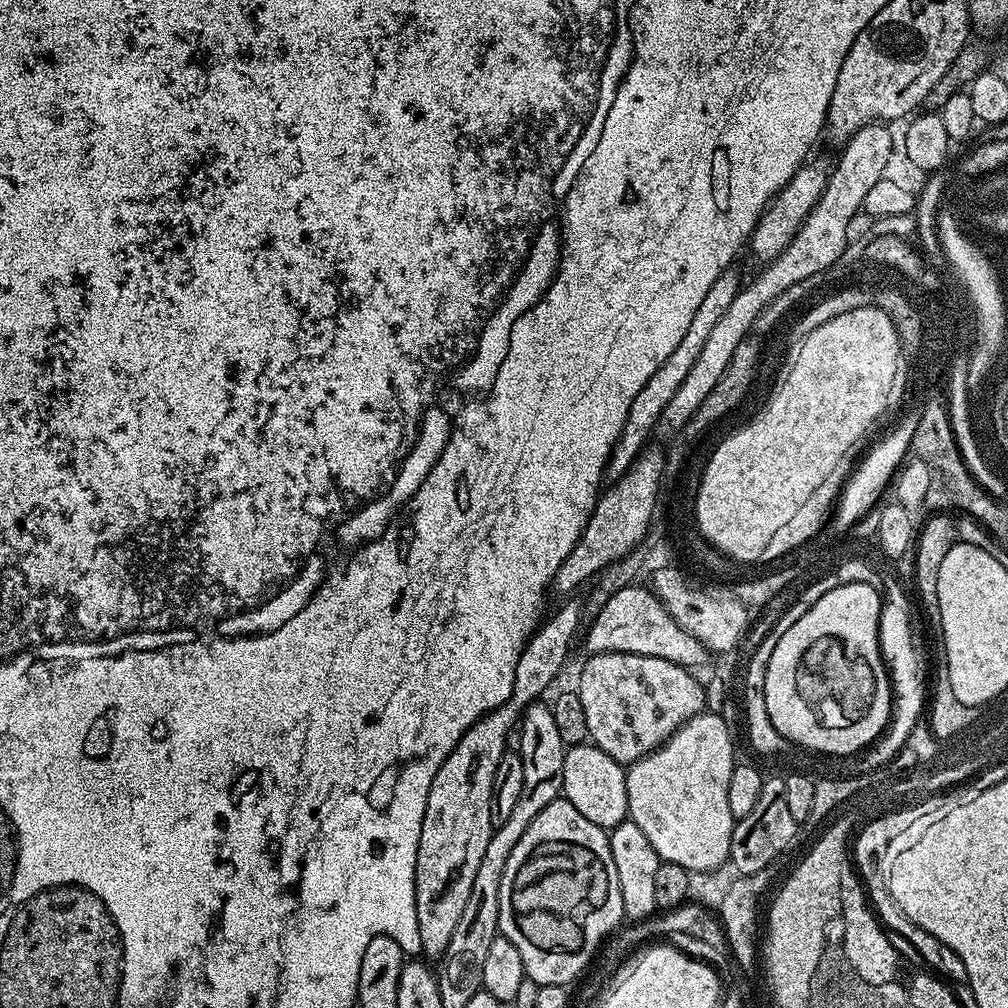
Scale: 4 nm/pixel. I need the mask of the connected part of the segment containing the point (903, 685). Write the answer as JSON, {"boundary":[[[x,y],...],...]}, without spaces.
{"boundary":[[[887,604],[885,607],[881,607],[880,610],[880,655],[883,656],[885,665],[890,673],[890,680],[893,685],[895,685],[894,688],[894,711],[891,713],[890,716],[890,723],[886,729],[886,731],[863,753],[864,756],[864,768],[868,770],[875,770],[875,769],[883,769],[885,765],[889,763],[893,759],[894,756],[896,756],[897,752],[900,751],[900,748],[903,746],[903,744],[907,740],[907,736],[911,732],[911,728],[914,727],[917,721],[921,719],[922,714],[920,714],[920,711],[925,711],[926,708],[926,692],[924,696],[924,676],[922,673],[920,673],[920,656],[918,653],[916,653],[916,644],[914,641],[912,641],[912,638],[914,638],[914,628],[904,628],[904,612],[900,612],[900,604]]]}

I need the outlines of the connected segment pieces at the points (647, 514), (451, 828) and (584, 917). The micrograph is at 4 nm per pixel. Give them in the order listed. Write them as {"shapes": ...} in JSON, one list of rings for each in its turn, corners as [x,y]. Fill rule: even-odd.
{"shapes":[[[[649,447],[623,472],[619,480],[609,483],[597,499],[596,509],[588,517],[588,525],[578,538],[574,550],[566,554],[562,566],[558,566],[551,587],[560,592],[572,592],[579,584],[587,585],[599,576],[601,570],[618,562],[626,554],[645,543],[644,535],[652,524],[656,512],[656,499],[660,496],[660,484],[665,483],[665,453]],[[589,579],[589,580],[588,580]],[[588,580],[588,581],[587,581]]],[[[572,600],[562,605],[547,620],[548,617],[528,637],[528,643],[518,658],[518,666],[514,666],[510,698],[493,712],[487,712],[481,720],[475,720],[453,746],[446,762],[442,762],[438,774],[434,774],[430,794],[426,798],[416,859],[418,934],[422,936],[420,952],[425,957],[439,957],[446,950],[458,927],[458,918],[462,918],[462,910],[466,910],[470,886],[474,886],[482,854],[486,854],[486,846],[490,846],[494,831],[490,818],[490,794],[494,790],[494,770],[498,770],[498,762],[502,762],[506,751],[504,735],[517,727],[525,708],[539,701],[543,697],[540,695],[563,670],[568,651],[572,648],[572,639],[580,624],[582,628],[581,601]]],[[[561,798],[550,802],[550,806],[526,826],[526,834],[518,838],[518,846],[510,850],[500,879],[499,935],[518,946],[525,977],[539,986],[568,986],[571,980],[579,981],[597,959],[601,945],[621,927],[624,919],[622,890],[618,890],[618,869],[614,866],[614,854],[610,854],[608,832],[594,826],[590,818],[582,818],[569,800]]]]}

